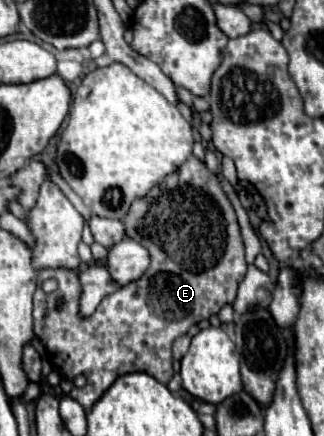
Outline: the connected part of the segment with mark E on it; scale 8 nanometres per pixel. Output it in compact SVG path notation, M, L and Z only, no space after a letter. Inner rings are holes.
M190 156L174 174L168 174L158 186L154 186L140 204L134 204L126 218L126 236L142 244L150 252L150 268L132 284L126 284L118 288L112 296L106 296L96 312L82 320L78 316L78 296L80 296L80 282L76 272L68 272L66 268L58 270L40 270L36 292L34 292L34 334L42 340L46 346L52 364L68 378L84 376L86 384L80 388L72 388L70 396L78 400L86 410L92 408L92 404L112 386L112 382L128 372L146 372L158 382L168 384L172 378L172 342L174 338L188 332L192 324L198 324L202 320L208 320L210 316L216 316L222 306L234 304L238 286L246 274L246 260L244 260L244 242L240 236L238 220L232 208L232 202L228 200L226 192L222 190L222 184L218 176L196 156ZM138 206L138 218L134 218ZM46 278L56 278L58 288L50 294L42 290L42 282ZM56 298L64 298L66 304L62 310L54 308Z

